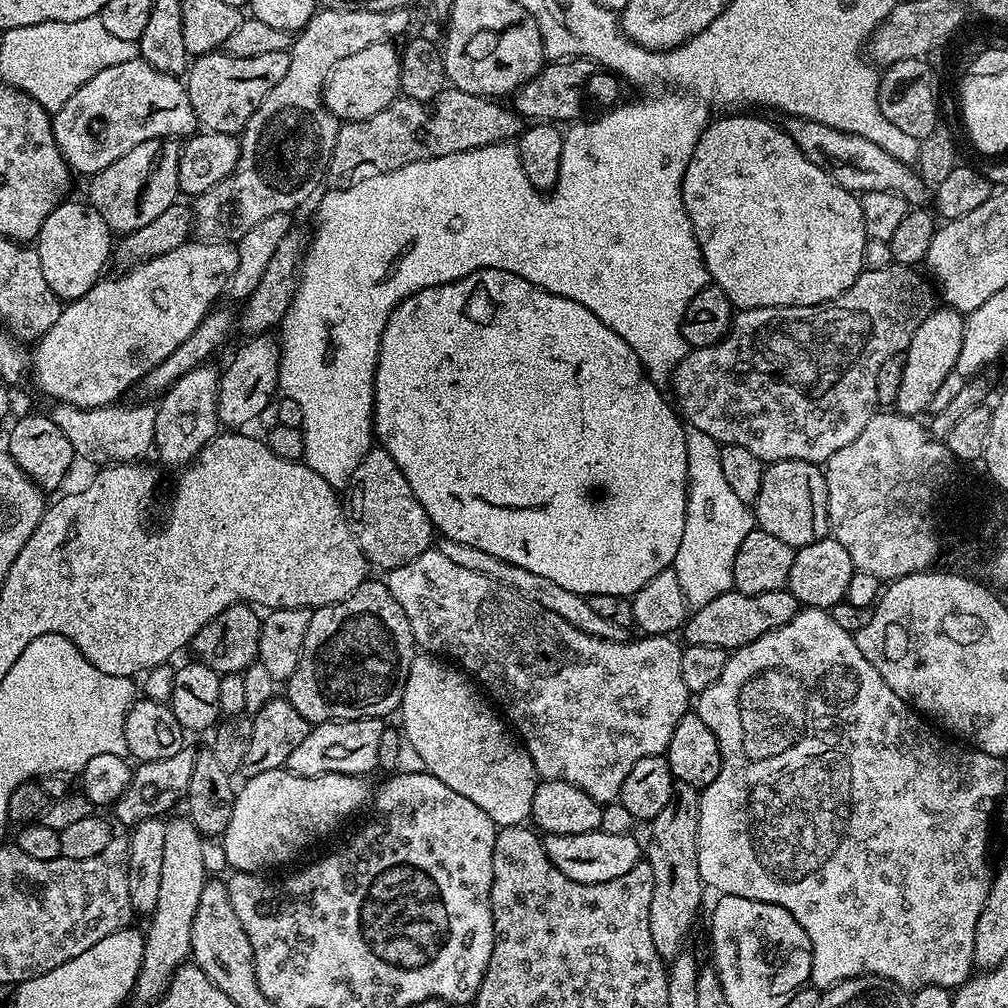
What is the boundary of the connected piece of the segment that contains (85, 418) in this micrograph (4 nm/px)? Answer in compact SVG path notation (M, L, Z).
M57 403L50 415L55 424L66 434L70 446L82 461L89 460L95 466L110 464L131 464L153 451L154 418L156 404L132 404L129 408L109 406L107 408L79 408L69 404Z

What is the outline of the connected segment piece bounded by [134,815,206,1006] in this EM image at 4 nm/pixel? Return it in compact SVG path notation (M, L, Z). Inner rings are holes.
M183 815L175 816L166 823L166 846L162 850L162 883L158 886L158 906L150 914L152 925L146 928L144 957L134 989L134 1000L148 1006L155 1005L164 995L172 976L191 957L194 914L198 914L198 902L202 898L206 879L202 858L205 837L200 835L192 820Z

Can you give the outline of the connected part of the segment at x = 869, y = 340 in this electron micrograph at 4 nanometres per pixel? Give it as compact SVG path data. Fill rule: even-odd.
M894 262L885 268L868 268L861 272L854 286L850 286L850 290L838 294L838 298L821 304L790 306L789 308L746 308L737 311L732 318L732 327L717 344L691 349L682 358L679 366L672 371L670 389L672 388L671 395L674 397L674 404L679 415L691 427L702 430L704 434L710 434L710 438L714 438L722 446L726 444L746 446L750 454L758 454L758 458L765 462L801 460L823 465L831 456L838 454L842 446L850 446L850 442L854 442L854 438L858 438L858 434L866 430L866 422L870 422L870 418L878 411L878 370L882 370L882 362L903 354L910 346L910 338L914 338L914 330L918 330L918 326L922 326L922 322L926 322L926 318L932 313L933 285L927 279L924 281L916 272L919 271L915 267Z

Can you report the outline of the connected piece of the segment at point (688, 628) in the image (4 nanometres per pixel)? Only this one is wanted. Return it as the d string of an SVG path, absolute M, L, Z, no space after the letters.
M735 590L726 594L718 594L714 602L706 602L706 606L695 609L684 622L682 636L688 644L705 644L735 650L754 642L754 638L762 638L775 628L786 626L790 618L794 618L802 606L787 592L767 592L766 594L742 594Z

